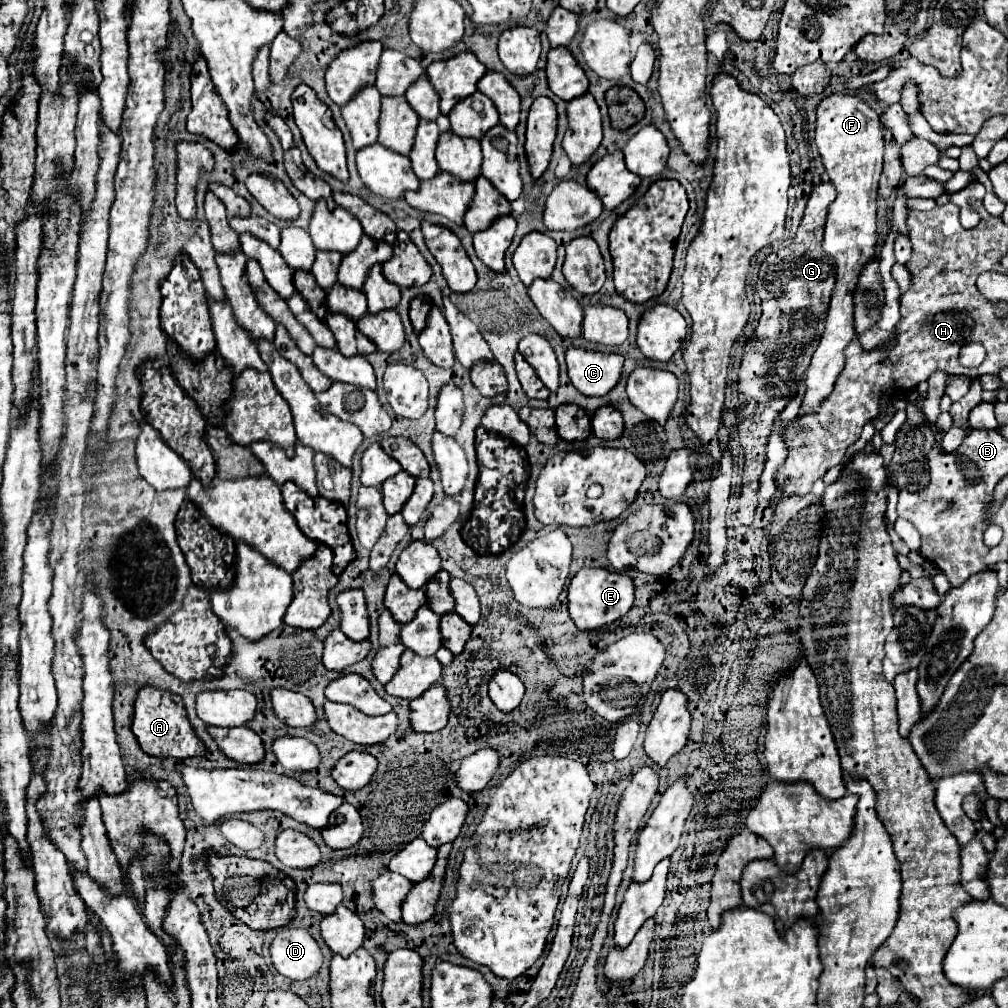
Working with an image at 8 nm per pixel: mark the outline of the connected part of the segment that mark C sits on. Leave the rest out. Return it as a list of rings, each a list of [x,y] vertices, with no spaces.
[[[567,349],[567,369],[573,387],[587,397],[605,397],[619,381],[623,355],[587,349]]]

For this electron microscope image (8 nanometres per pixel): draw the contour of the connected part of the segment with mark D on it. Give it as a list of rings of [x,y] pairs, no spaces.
[[[281,929],[271,943],[271,961],[289,979],[309,979],[323,965],[317,941],[305,929]]]

